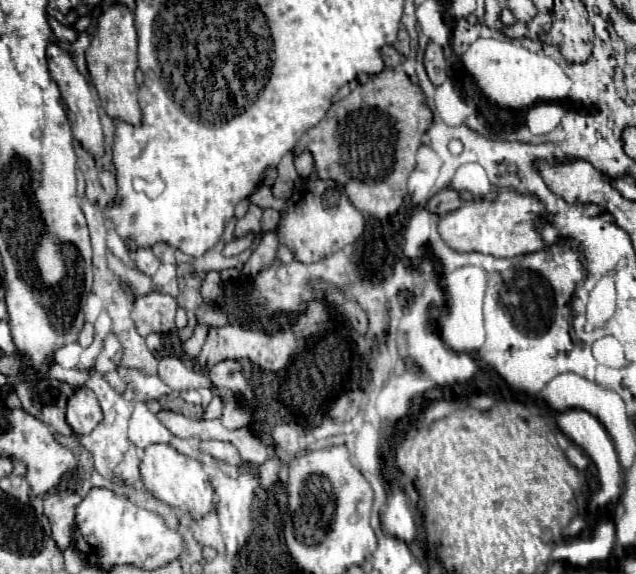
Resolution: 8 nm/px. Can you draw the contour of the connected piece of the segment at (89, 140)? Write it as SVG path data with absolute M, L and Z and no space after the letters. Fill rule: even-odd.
M51 41L47 47L47 63L49 63L49 73L51 77L57 81L59 89L61 89L61 103L63 109L69 117L71 129L73 129L73 137L79 139L79 143L97 159L103 155L103 131L101 131L101 123L99 123L99 115L97 115L97 105L91 97L91 89L85 81L85 77L79 73L75 57L67 51L67 47L59 45L59 41Z

